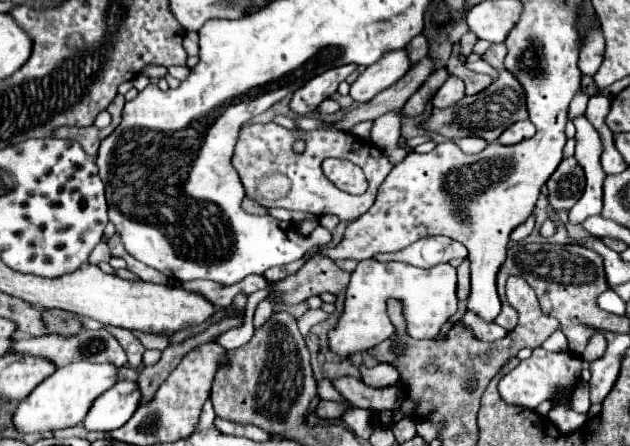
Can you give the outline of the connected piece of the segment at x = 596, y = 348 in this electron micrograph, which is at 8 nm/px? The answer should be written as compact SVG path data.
M593 335L593 337L589 339L589 345L585 347L582 357L585 361L591 362L604 354L605 347L607 347L605 337L603 337L603 335Z

